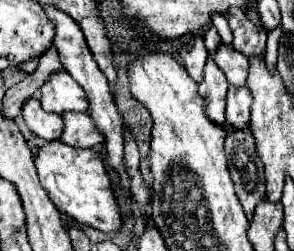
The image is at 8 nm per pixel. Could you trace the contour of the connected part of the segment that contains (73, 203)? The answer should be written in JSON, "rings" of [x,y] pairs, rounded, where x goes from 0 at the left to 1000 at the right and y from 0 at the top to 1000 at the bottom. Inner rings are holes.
{"rings":[[[173,562],[126,602],[119,665],[146,753],[160,761],[180,817],[235,857],[269,896],[323,904],[350,928],[391,928],[412,912],[418,873],[384,777],[378,705],[350,657],[350,633],[316,594],[248,594],[214,562]]]}

